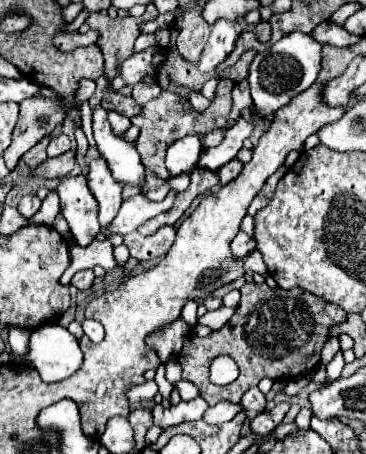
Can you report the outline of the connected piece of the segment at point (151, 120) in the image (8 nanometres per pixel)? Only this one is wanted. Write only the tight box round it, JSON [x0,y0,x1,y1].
[132,80,234,180]

